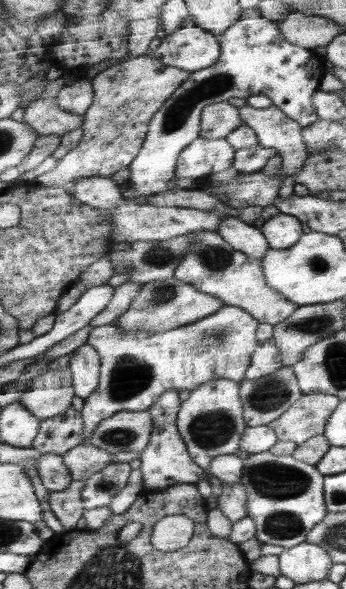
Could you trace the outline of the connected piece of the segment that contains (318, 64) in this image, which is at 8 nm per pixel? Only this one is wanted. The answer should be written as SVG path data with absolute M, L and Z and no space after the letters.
M267 16L241 18L233 27L222 34L223 56L213 67L193 72L187 81L181 85L179 91L175 92L169 101L163 105L159 113L151 121L150 131L139 157L131 165L131 176L129 182L135 185L139 204L149 204L153 197L157 197L163 191L179 188L177 185L177 167L181 153L194 141L202 136L201 119L206 107L211 104L230 101L233 97L250 98L254 95L265 94L273 99L274 104L283 108L293 119L299 120L304 128L321 120L317 107L313 105L313 96L320 89L323 78L330 72L327 56L321 56L318 49L307 49L299 44L291 43L285 37L281 25Z

